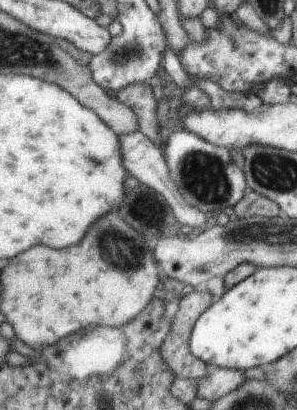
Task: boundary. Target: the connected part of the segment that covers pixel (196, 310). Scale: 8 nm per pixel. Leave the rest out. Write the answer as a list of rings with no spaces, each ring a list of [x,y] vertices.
[[[195,290],[178,299],[179,309],[160,350],[168,368],[178,378],[200,380],[205,376],[204,368],[207,364],[191,353],[189,338],[196,320],[214,299],[208,290],[201,292]]]

